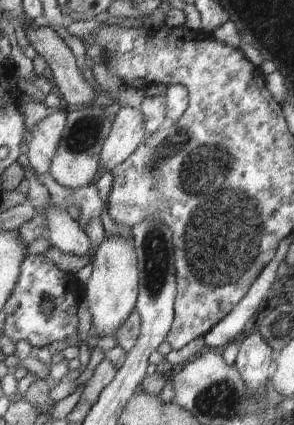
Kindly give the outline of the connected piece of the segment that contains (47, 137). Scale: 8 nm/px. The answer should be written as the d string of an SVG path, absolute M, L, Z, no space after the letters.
M66 110L50 114L38 122L38 126L32 130L31 134L28 134L26 156L37 175L49 173L50 164L56 155L56 148L58 148L66 120Z

